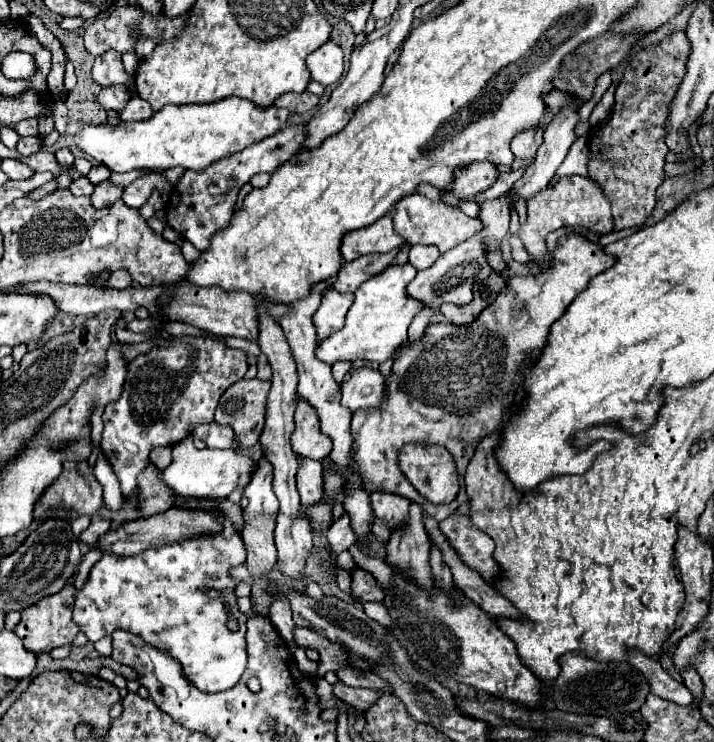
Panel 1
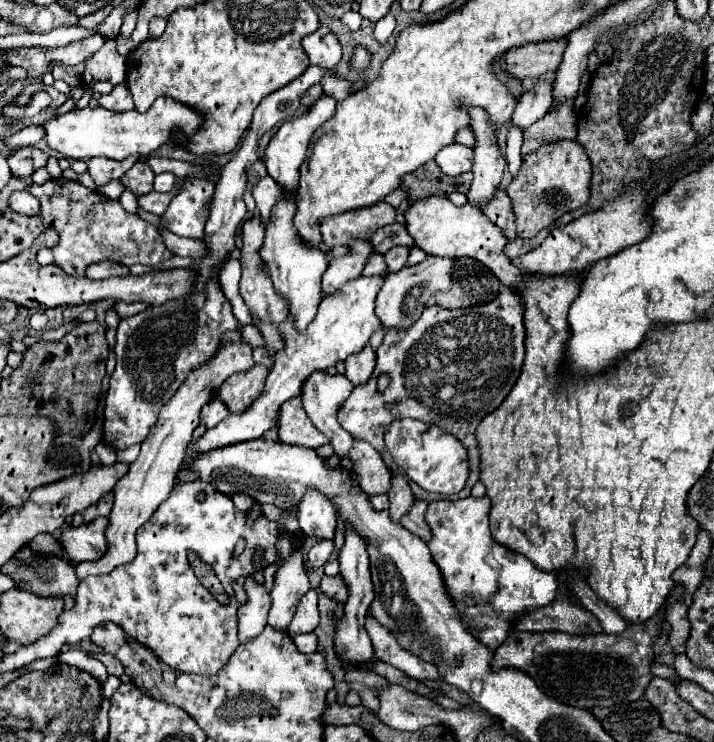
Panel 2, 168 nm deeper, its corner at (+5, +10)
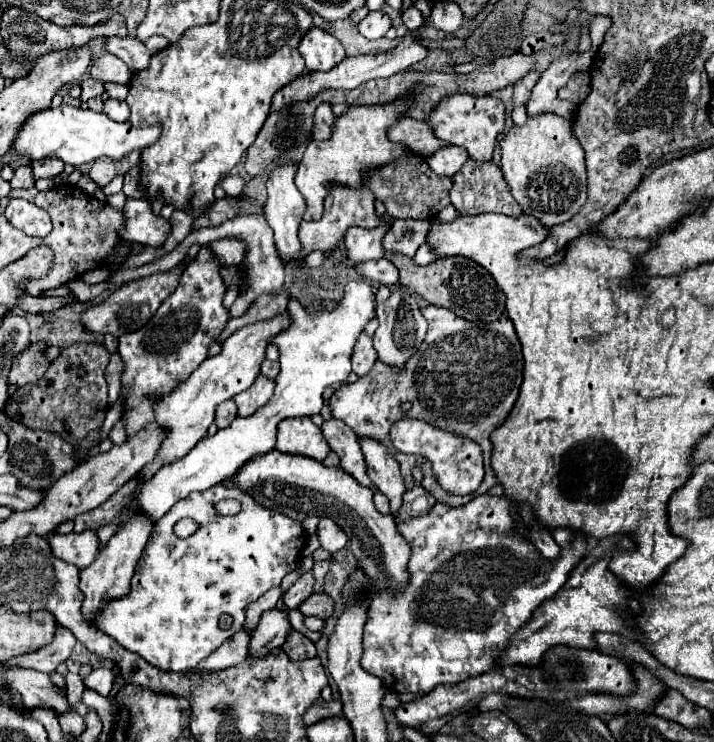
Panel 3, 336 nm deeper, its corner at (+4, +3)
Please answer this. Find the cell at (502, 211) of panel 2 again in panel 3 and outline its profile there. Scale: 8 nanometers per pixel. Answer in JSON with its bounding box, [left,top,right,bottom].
[449,161,521,217]

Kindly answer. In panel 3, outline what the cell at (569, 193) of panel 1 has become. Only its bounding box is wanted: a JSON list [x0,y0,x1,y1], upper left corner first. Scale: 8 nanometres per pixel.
[501,113,587,229]

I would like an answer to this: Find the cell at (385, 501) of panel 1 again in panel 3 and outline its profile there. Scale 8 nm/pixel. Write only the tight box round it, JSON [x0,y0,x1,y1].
[321,419,373,487]

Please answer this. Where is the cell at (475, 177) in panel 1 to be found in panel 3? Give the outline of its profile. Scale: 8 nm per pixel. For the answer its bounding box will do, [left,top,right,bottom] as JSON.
[427,145,469,177]

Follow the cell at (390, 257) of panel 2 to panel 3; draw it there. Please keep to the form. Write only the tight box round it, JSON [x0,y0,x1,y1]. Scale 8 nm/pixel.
[355,257,399,285]

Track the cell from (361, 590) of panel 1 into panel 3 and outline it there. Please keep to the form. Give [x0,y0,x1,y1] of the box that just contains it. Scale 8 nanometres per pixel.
[301,593,335,619]

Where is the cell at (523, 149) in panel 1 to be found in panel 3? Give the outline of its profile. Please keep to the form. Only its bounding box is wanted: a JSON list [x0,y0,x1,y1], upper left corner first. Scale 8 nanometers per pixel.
[527,51,593,122]

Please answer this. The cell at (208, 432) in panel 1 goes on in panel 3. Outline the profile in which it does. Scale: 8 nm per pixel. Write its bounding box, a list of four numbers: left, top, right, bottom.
[215,399,237,429]

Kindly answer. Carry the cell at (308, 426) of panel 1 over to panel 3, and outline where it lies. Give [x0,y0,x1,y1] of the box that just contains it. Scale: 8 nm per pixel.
[275,417,331,461]

